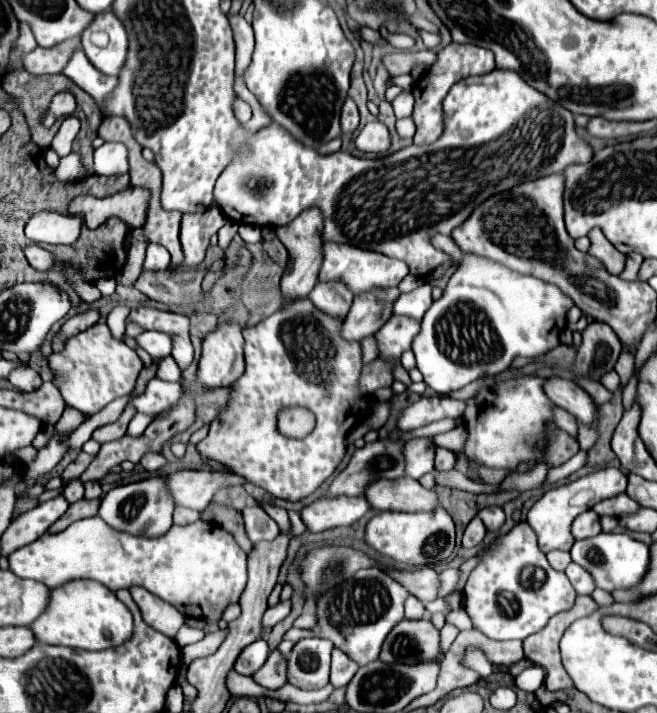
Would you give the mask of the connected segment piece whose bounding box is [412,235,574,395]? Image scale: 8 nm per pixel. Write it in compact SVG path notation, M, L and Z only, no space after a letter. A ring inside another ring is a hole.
M436 235L432 243L452 255L460 267L448 281L444 295L426 311L422 329L412 343L416 367L430 389L446 395L480 377L506 371L516 357L544 355L560 343L566 311L574 303L558 287L514 273L490 259L464 255L452 237Z

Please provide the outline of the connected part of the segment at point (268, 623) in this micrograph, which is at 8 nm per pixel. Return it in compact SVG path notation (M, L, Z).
M290 599L288 601L280 601L274 607L268 607L268 611L264 613L264 619L262 619L264 627L274 627L278 621L282 621L290 613L290 609L292 609Z

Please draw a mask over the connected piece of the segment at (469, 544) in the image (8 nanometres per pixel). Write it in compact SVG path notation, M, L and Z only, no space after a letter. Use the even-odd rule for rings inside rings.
M474 517L474 519L468 523L466 531L464 531L462 545L464 545L464 549L472 549L472 547L480 545L480 543L484 541L484 537L486 537L486 527L484 527L484 523L482 523L480 517Z

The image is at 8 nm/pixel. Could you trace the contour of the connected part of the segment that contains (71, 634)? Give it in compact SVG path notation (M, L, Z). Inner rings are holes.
M78 579L68 581L62 587L56 587L50 595L48 609L30 625L38 643L46 645L64 645L72 649L86 651L104 651L112 647L124 645L124 641L132 639L134 619L132 613L120 599L98 581Z

